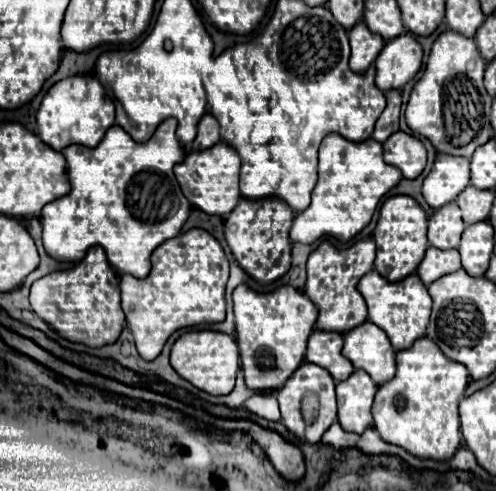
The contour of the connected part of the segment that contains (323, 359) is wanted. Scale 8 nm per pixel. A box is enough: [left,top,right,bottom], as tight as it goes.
[306,331,354,383]

